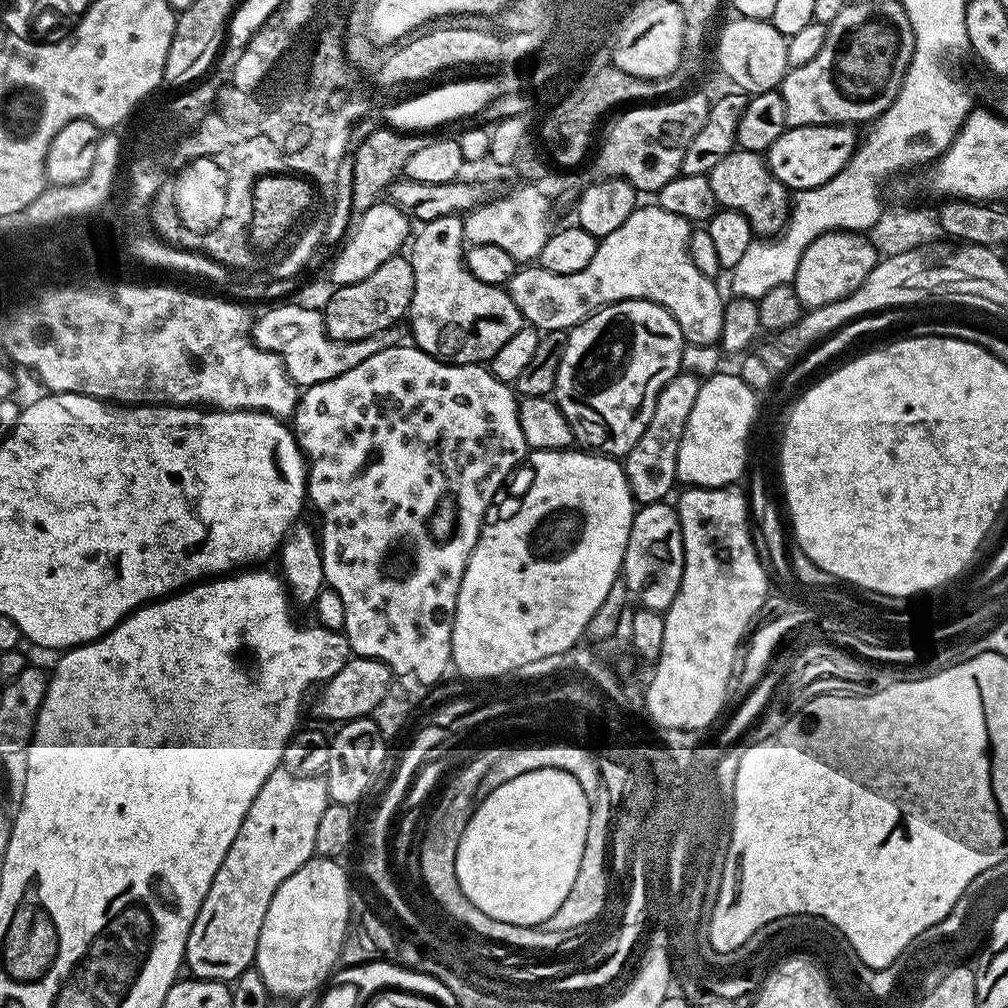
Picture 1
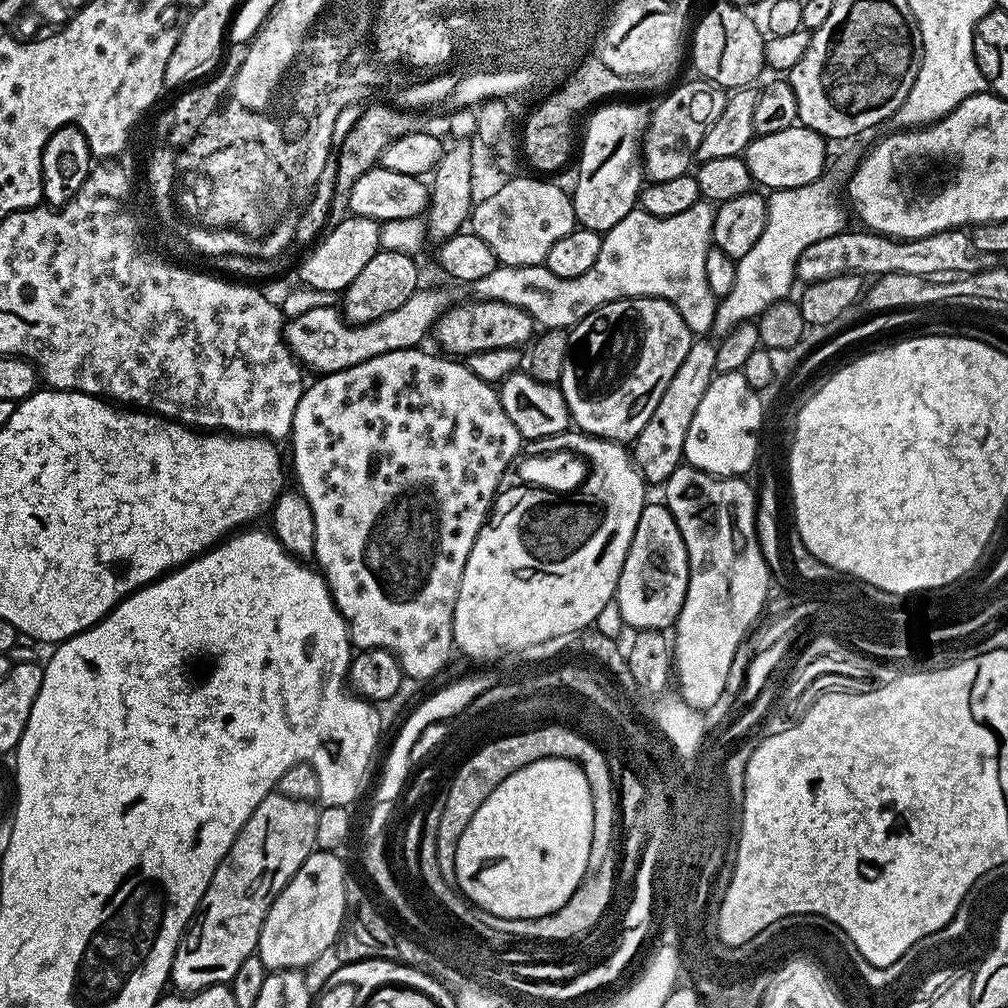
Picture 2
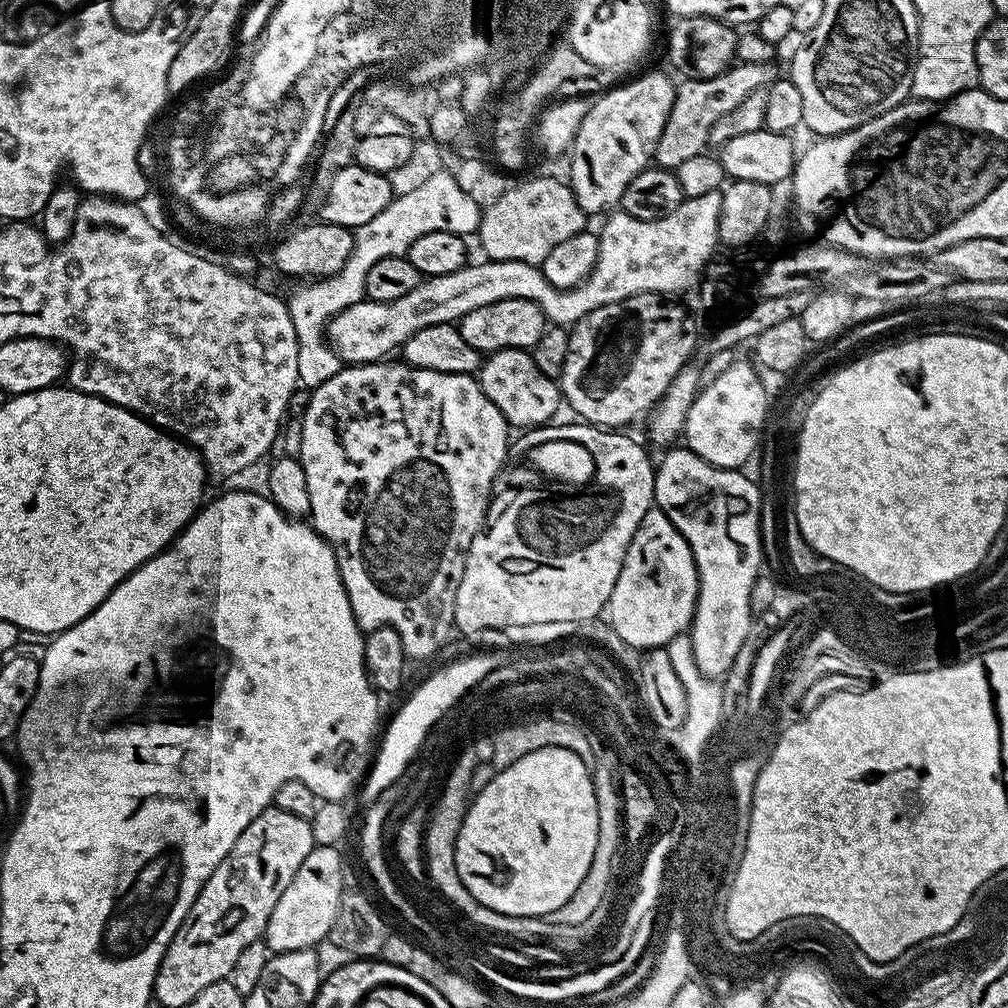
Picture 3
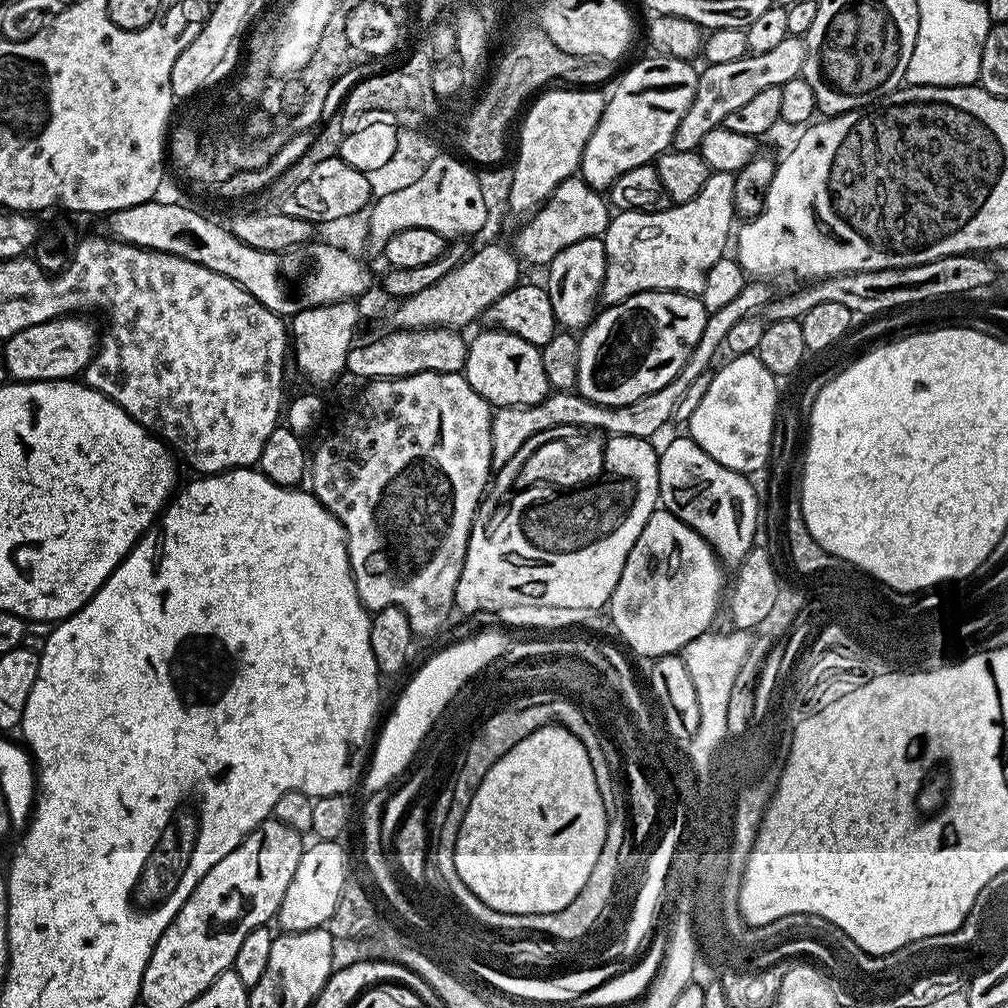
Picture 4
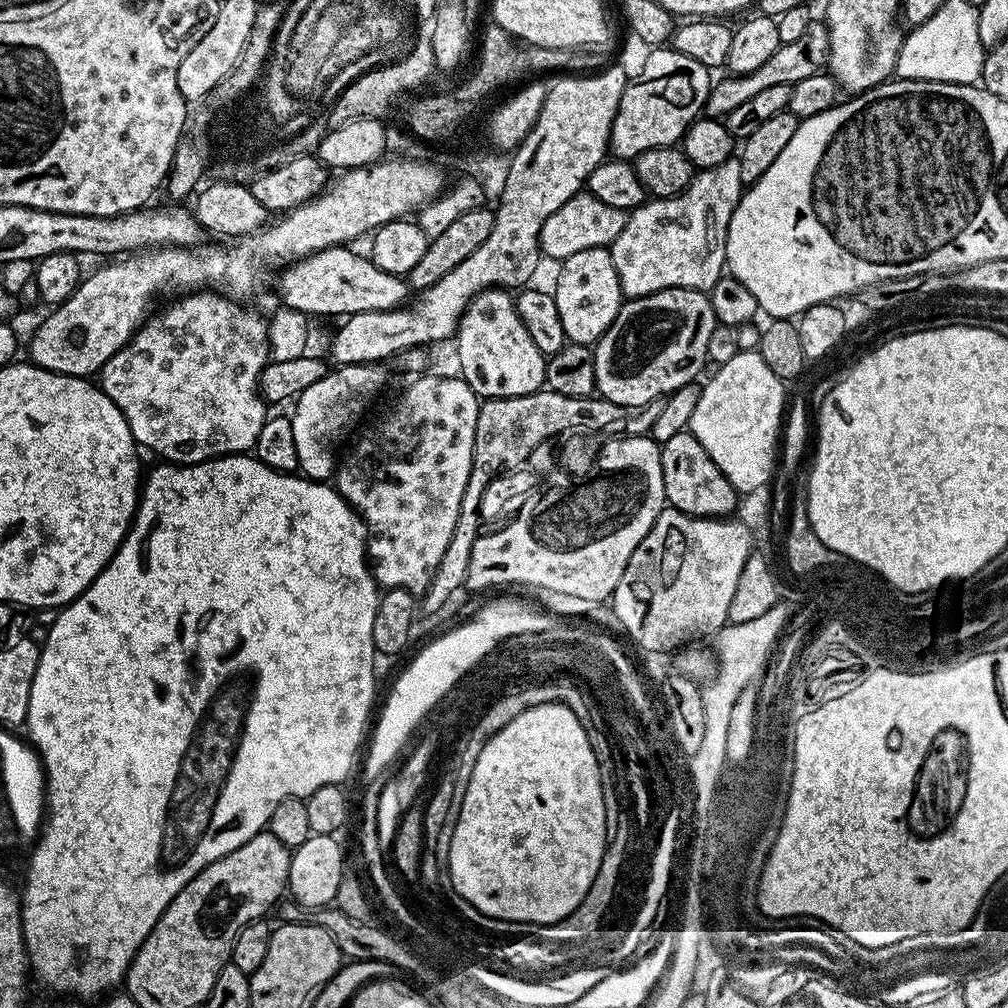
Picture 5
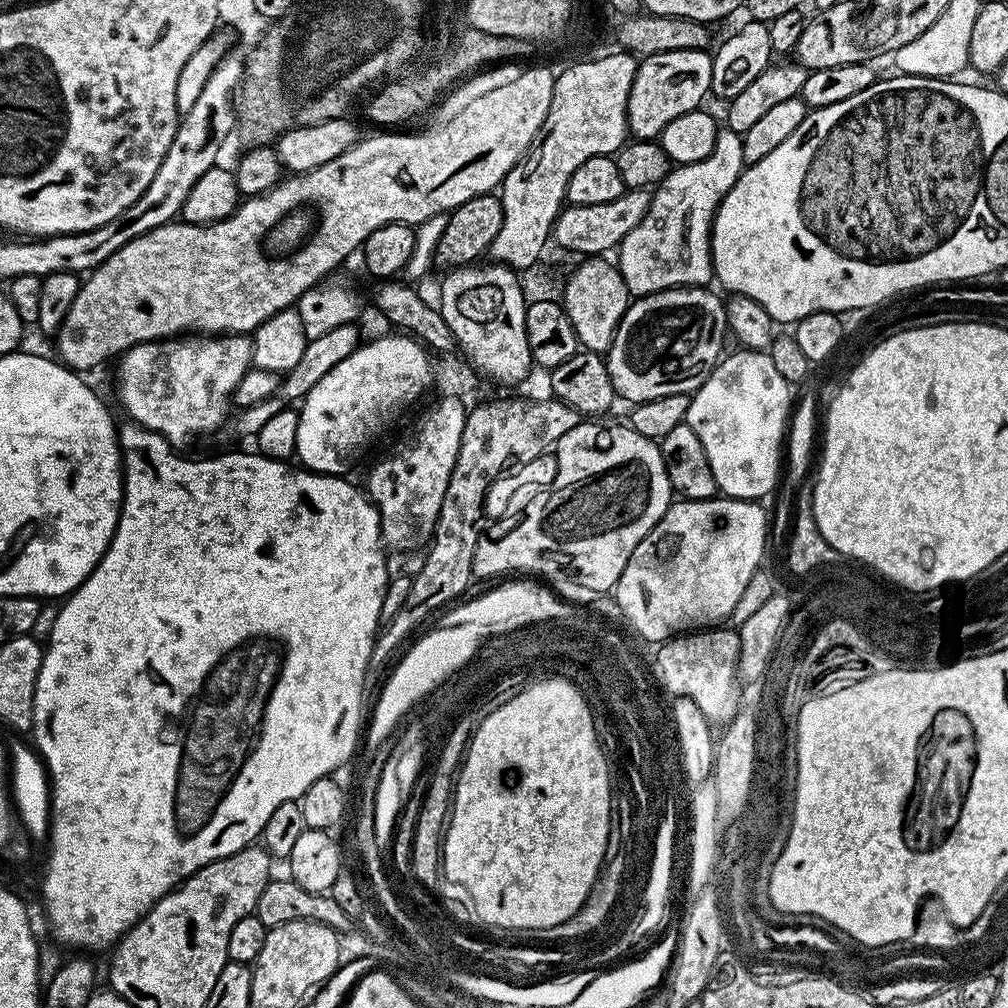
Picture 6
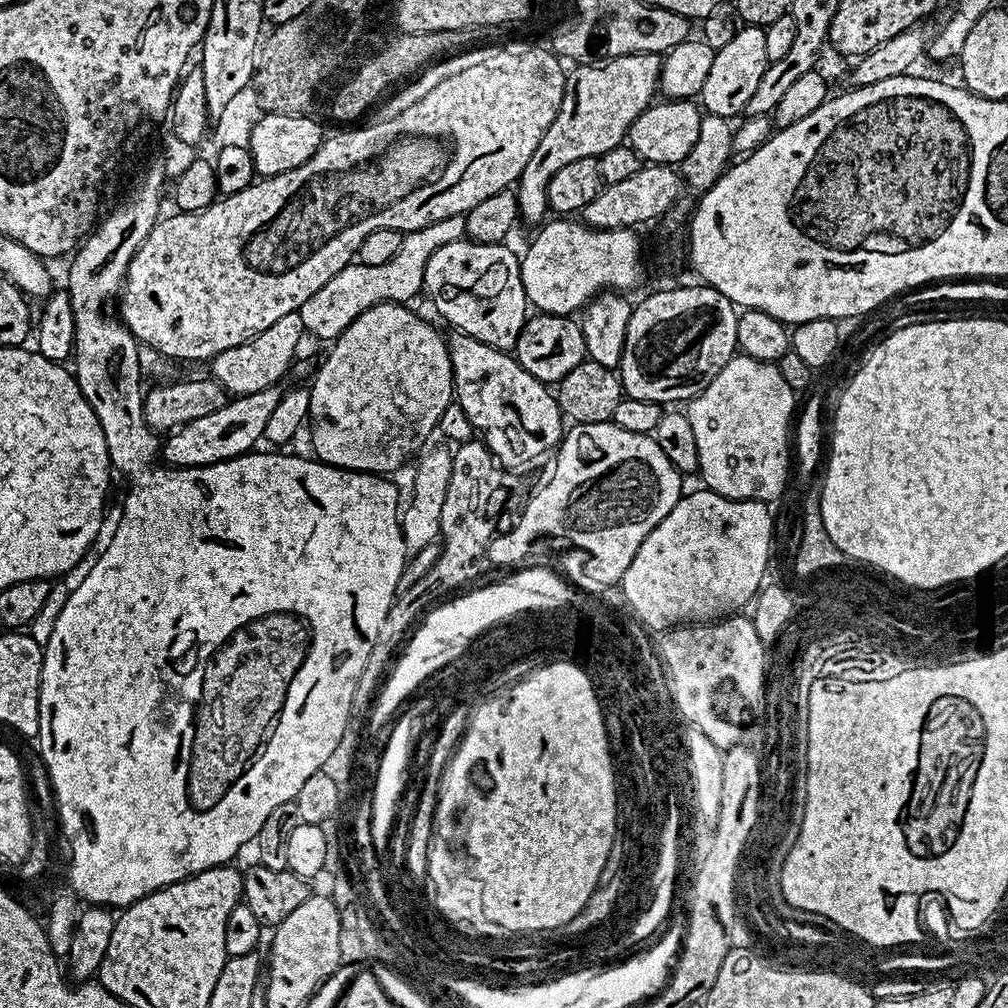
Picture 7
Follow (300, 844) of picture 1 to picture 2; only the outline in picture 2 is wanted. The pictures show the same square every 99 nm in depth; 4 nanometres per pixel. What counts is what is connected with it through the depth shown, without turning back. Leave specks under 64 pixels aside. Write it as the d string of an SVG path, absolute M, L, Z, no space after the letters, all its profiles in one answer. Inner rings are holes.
M275 790L268 793L262 802L258 802L250 818L242 826L242 830L234 838L228 853L214 870L214 878L208 884L206 894L200 900L195 917L180 938L176 948L171 987L184 994L200 992L211 988L214 984L227 985L238 974L238 966L246 962L256 952L256 943L262 930L262 922L276 901L276 896L294 878L294 874L306 862L306 858L316 848L316 831L318 830L318 808L307 800L295 800L283 796Z

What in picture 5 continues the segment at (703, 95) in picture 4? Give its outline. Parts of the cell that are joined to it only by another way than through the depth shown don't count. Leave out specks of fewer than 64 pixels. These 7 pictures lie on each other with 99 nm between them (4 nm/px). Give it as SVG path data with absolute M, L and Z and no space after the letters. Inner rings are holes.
M816 22L806 34L802 34L802 38L797 38L789 44L781 44L777 52L770 54L770 58L766 58L762 66L758 66L758 70L741 76L728 74L725 75L725 80L717 79L712 89L708 91L704 112L712 118L723 118L730 110L734 110L734 106L754 98L754 94L758 94L761 90L766 90L770 86L793 85L802 82L802 78L810 78L815 72L821 71L827 63L828 30L823 23Z

